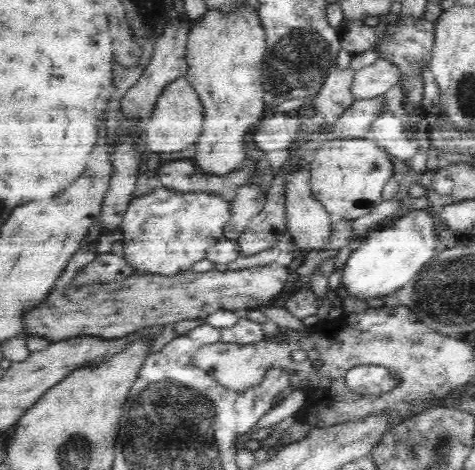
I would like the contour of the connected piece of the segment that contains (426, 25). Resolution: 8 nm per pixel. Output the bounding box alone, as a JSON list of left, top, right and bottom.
[379,16,435,112]

